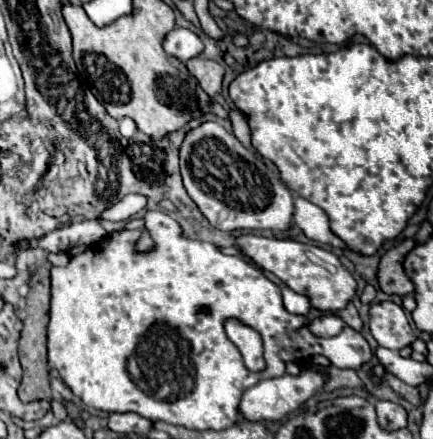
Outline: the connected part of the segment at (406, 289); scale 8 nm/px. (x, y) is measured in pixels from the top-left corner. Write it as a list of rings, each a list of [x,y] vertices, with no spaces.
[[[393,248],[381,256],[379,284],[381,284],[381,290],[387,294],[405,296],[405,294],[415,292],[415,284],[403,270],[403,260],[397,258],[397,248]]]

